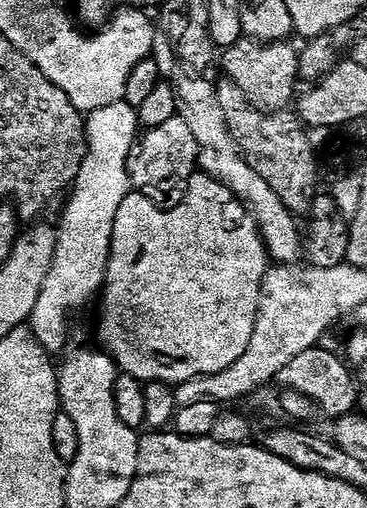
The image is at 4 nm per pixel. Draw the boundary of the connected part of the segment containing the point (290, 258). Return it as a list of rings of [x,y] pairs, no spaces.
[[[164,36],[154,37],[151,62],[158,66],[160,77],[172,87],[177,105],[176,117],[181,118],[187,128],[191,128],[195,144],[199,144],[198,167],[216,182],[226,186],[245,205],[245,209],[257,222],[257,230],[265,241],[265,253],[274,263],[296,263],[303,254],[303,234],[299,229],[299,222],[297,226],[293,219],[296,218],[294,211],[285,207],[275,188],[271,188],[271,184],[267,184],[267,180],[263,180],[263,176],[259,176],[259,172],[255,172],[255,168],[251,168],[251,164],[247,164],[247,160],[241,155],[240,148],[227,128],[223,108],[219,108],[216,85],[205,78],[196,78],[193,75],[196,73],[182,66],[173,43],[168,42]]]

